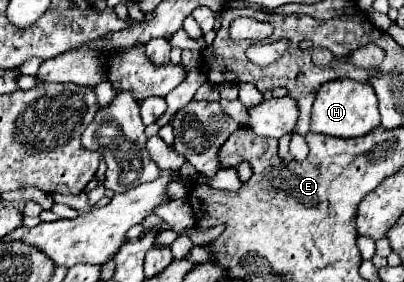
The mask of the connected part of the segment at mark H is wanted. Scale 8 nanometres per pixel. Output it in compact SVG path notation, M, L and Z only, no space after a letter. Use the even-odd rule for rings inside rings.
M331 80L325 82L315 96L311 112L311 132L337 138L359 138L375 130L379 122L381 118L377 110L377 96L369 84L361 84L355 80Z

